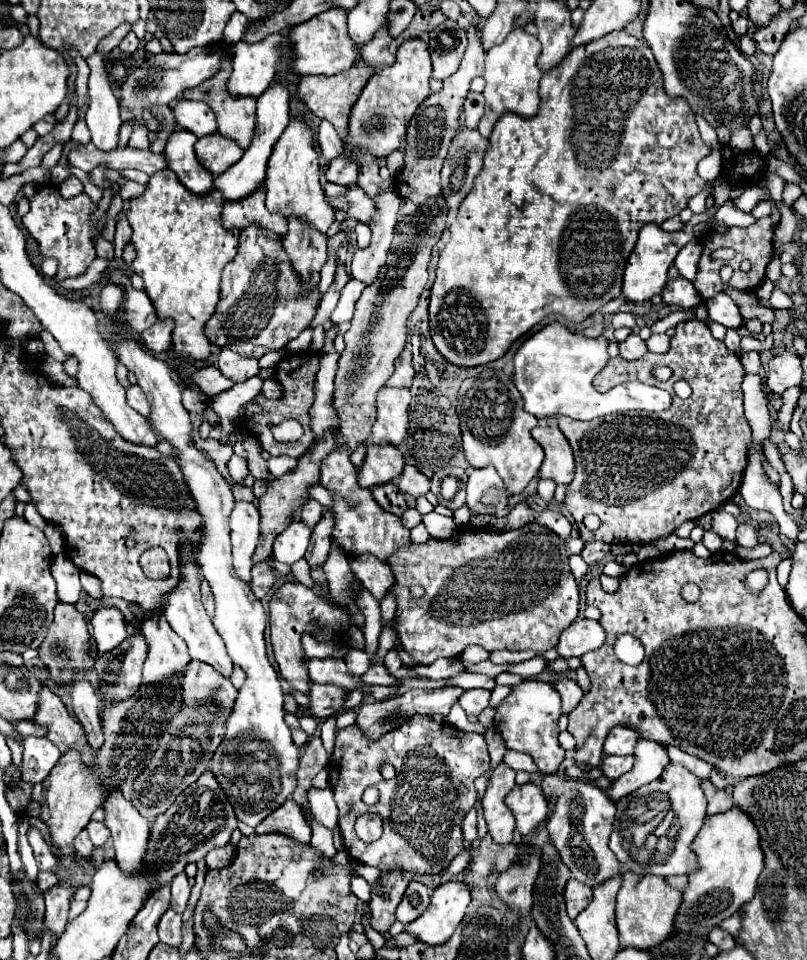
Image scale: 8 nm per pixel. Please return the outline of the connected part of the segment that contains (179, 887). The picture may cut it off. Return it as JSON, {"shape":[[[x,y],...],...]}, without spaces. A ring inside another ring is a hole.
{"shape":[[[179,873],[173,877],[173,883],[171,883],[171,907],[177,911],[177,913],[183,913],[185,911],[185,905],[189,901],[189,893],[191,893],[191,885],[189,885],[189,877],[187,873]]]}

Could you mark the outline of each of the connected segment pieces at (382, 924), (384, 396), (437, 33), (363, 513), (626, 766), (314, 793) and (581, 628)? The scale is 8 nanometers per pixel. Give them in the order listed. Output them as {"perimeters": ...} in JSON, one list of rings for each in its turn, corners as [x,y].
{"perimeters":[[[[403,871],[381,873],[381,879],[371,887],[371,927],[379,933],[387,933],[395,923],[395,907],[411,883],[411,875]]],[[[381,387],[377,391],[377,421],[373,425],[371,443],[393,443],[399,445],[409,425],[409,389]]],[[[451,19],[429,31],[429,53],[433,61],[433,79],[447,79],[461,63],[467,47],[465,31]]],[[[339,449],[333,451],[325,457],[321,465],[321,485],[323,487],[333,487],[335,493],[335,503],[333,503],[333,513],[335,513],[335,531],[333,531],[333,541],[343,547],[345,553],[351,557],[371,553],[383,563],[389,561],[389,555],[393,551],[399,551],[401,547],[409,545],[409,529],[401,523],[401,519],[393,513],[387,513],[385,509],[379,507],[379,503],[373,499],[371,491],[365,491],[359,487],[357,481],[355,465],[349,461],[349,451]]],[[[609,755],[609,757],[605,757],[605,761],[603,761],[603,765],[601,765],[601,771],[603,771],[605,777],[609,777],[609,779],[615,781],[615,779],[619,779],[623,773],[627,773],[627,771],[633,767],[633,763],[635,763],[633,755],[629,755],[629,757]]],[[[309,789],[307,791],[307,807],[309,807],[309,817],[313,821],[317,821],[319,825],[327,827],[329,831],[339,829],[339,809],[335,805],[333,799],[333,791],[331,789]]],[[[579,617],[561,633],[557,651],[561,657],[581,657],[587,651],[599,649],[603,643],[605,629],[599,625],[599,621]]]]}

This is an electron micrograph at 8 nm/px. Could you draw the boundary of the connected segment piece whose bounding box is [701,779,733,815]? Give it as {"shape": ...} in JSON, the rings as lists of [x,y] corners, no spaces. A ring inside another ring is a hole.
{"shape":[[[703,779],[701,783],[703,783],[701,787],[703,787],[703,791],[705,791],[705,797],[707,797],[707,801],[709,801],[709,805],[707,805],[707,815],[723,813],[723,811],[727,811],[727,809],[733,807],[733,797],[731,797],[727,791],[717,789],[709,779]]]}

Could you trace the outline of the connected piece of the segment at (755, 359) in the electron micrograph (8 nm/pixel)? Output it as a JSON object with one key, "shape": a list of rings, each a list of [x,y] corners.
{"shape":[[[741,353],[741,363],[747,373],[759,373],[761,371],[761,357],[759,353]]]}

